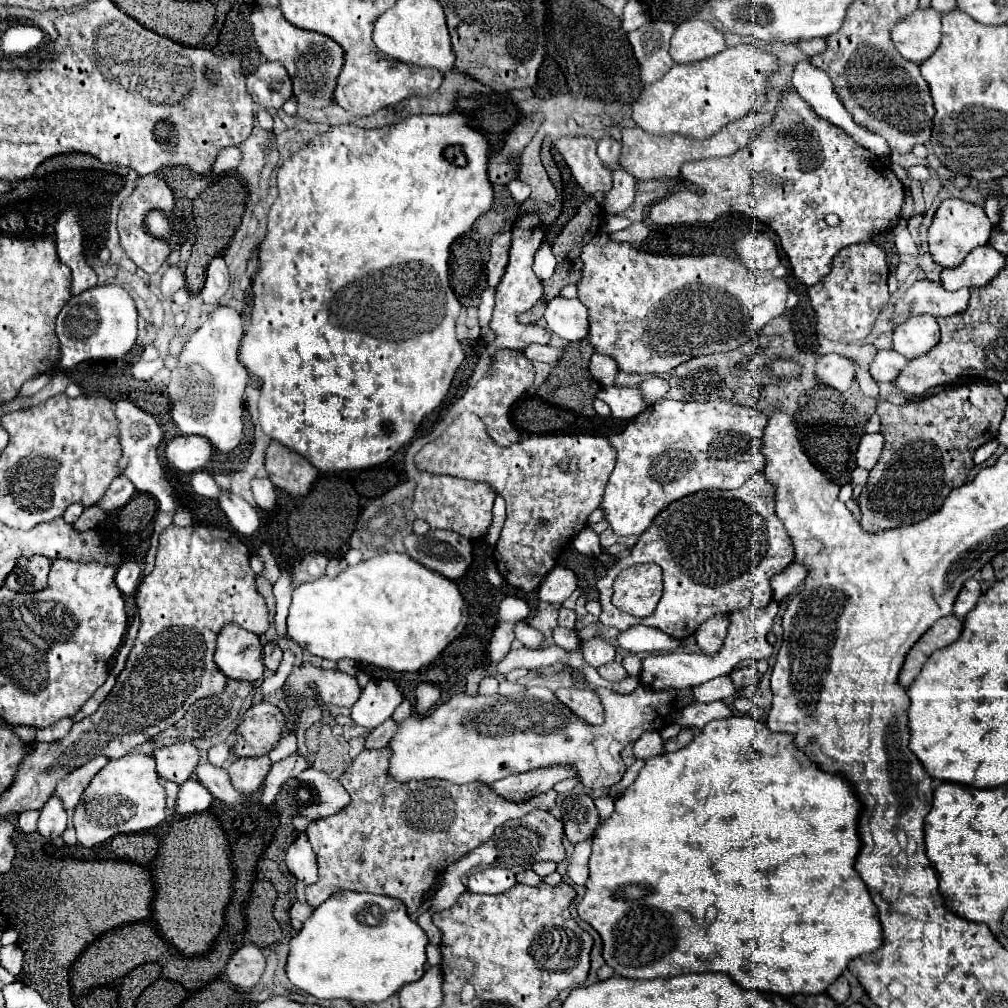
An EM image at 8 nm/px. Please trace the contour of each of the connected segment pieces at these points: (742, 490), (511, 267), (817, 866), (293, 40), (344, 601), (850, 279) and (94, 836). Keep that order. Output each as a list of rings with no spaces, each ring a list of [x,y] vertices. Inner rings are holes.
[[[758,472],[752,478],[744,482],[738,490],[708,490],[708,492],[696,492],[682,500],[672,502],[658,518],[652,522],[650,530],[638,538],[634,548],[626,558],[622,558],[616,566],[612,566],[604,578],[598,580],[598,592],[600,592],[600,604],[602,614],[600,622],[606,626],[614,626],[620,632],[628,630],[636,624],[654,626],[668,636],[674,636],[676,640],[684,640],[692,636],[702,622],[706,622],[712,616],[718,614],[730,614],[740,608],[762,608],[768,606],[772,600],[770,590],[770,578],[780,574],[790,562],[794,560],[792,542],[786,534],[782,522],[778,520],[774,512],[774,488],[766,482],[764,474]],[[636,562],[654,562],[664,572],[664,594],[658,602],[656,610],[648,618],[634,618],[622,610],[618,610],[610,598],[612,598],[612,582],[620,570],[636,564]]]
[[[532,214],[520,218],[516,222],[514,230],[512,230],[510,262],[506,266],[506,274],[502,276],[500,284],[496,286],[496,306],[494,306],[494,314],[492,314],[492,322],[490,322],[490,328],[496,332],[496,340],[494,340],[494,344],[490,344],[486,348],[486,352],[490,356],[494,356],[494,352],[500,350],[500,348],[512,348],[512,350],[522,352],[522,348],[530,342],[538,342],[538,344],[548,344],[550,342],[550,332],[548,330],[539,326],[524,326],[524,324],[518,322],[518,314],[530,310],[542,298],[542,282],[532,272],[534,252],[540,248],[542,238],[544,238],[542,224]]]
[[[730,716],[726,720],[714,720],[706,724],[700,734],[682,750],[660,754],[646,760],[636,782],[624,790],[616,800],[614,814],[596,830],[590,878],[586,882],[586,894],[578,904],[578,916],[592,924],[604,940],[604,960],[614,968],[616,976],[626,978],[670,978],[678,974],[698,972],[724,972],[742,988],[758,992],[774,992],[782,996],[790,994],[822,994],[844,972],[850,960],[878,950],[882,946],[882,924],[878,908],[874,906],[870,892],[862,878],[856,874],[856,856],[862,846],[858,836],[858,822],[862,816],[862,804],[854,792],[854,784],[842,774],[830,774],[818,770],[788,734],[772,732],[766,724],[748,716]]]
[[[260,6],[252,14],[252,26],[254,26],[254,40],[260,48],[260,52],[268,60],[282,62],[292,78],[294,98],[298,104],[316,110],[326,108],[334,102],[334,90],[336,90],[336,78],[344,66],[344,50],[324,34],[318,32],[306,32],[302,28],[296,28],[294,24],[286,22],[280,8]]]
[[[378,554],[356,566],[348,566],[336,578],[322,576],[296,586],[288,614],[288,634],[296,644],[322,658],[352,658],[396,672],[418,672],[430,666],[462,634],[468,624],[468,612],[470,606],[454,580],[446,580],[442,574],[414,562],[408,554]]]
[[[862,242],[842,248],[834,256],[830,274],[826,274],[826,278],[822,278],[816,286],[808,287],[807,292],[811,306],[816,310],[818,334],[838,342],[856,342],[866,338],[874,326],[876,316],[884,310],[884,306],[890,300],[886,252],[874,242]]]
[[[126,754],[110,760],[90,782],[82,794],[82,802],[74,812],[74,828],[82,846],[100,844],[114,834],[140,832],[154,828],[166,818],[166,788],[156,772],[156,762],[148,754]]]

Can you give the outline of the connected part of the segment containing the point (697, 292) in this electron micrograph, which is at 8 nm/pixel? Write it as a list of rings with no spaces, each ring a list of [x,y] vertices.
[[[598,232],[582,250],[582,280],[578,282],[578,298],[588,308],[590,334],[588,340],[596,352],[616,360],[626,374],[662,374],[678,364],[702,356],[734,350],[786,310],[788,284],[774,278],[772,272],[756,272],[742,266],[742,260],[730,260],[720,254],[708,256],[660,256],[634,248],[628,242],[614,242],[608,232]]]

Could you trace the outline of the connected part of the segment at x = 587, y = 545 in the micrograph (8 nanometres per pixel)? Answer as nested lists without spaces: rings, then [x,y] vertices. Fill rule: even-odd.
[[[586,526],[580,534],[574,536],[574,548],[584,556],[594,556],[596,558],[596,556],[602,554],[598,534],[590,526]]]

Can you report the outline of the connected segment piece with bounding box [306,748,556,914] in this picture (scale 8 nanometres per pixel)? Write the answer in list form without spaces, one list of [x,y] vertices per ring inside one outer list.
[[[382,748],[382,750],[364,750],[358,758],[354,758],[354,762],[346,768],[346,772],[338,778],[342,782],[342,786],[348,790],[348,794],[352,796],[350,804],[342,810],[342,814],[338,812],[336,816],[328,816],[328,818],[322,818],[322,820],[316,820],[308,830],[306,830],[306,836],[310,832],[310,844],[318,856],[318,882],[306,886],[306,900],[310,906],[318,908],[320,904],[324,904],[332,894],[336,894],[338,890],[354,890],[354,892],[372,892],[372,894],[382,894],[382,896],[392,896],[392,898],[400,898],[406,906],[408,906],[408,912],[410,914],[416,914],[416,910],[420,908],[420,902],[424,898],[424,894],[434,886],[436,878],[440,874],[446,872],[448,866],[452,866],[454,862],[458,862],[464,854],[468,854],[470,850],[482,846],[486,840],[490,840],[490,836],[494,834],[494,830],[498,826],[502,826],[504,822],[508,820],[514,820],[514,818],[520,818],[524,814],[528,814],[530,810],[534,808],[544,808],[544,810],[550,810],[556,802],[556,792],[554,790],[548,790],[544,796],[536,796],[532,798],[530,802],[524,802],[524,804],[516,804],[516,802],[508,802],[506,798],[494,794],[494,790],[490,790],[490,786],[482,784],[482,782],[472,782],[472,784],[452,784],[452,782],[446,782],[446,780],[414,780],[414,782],[394,782],[394,778],[390,778],[388,774],[388,762],[390,762],[390,748]]]

